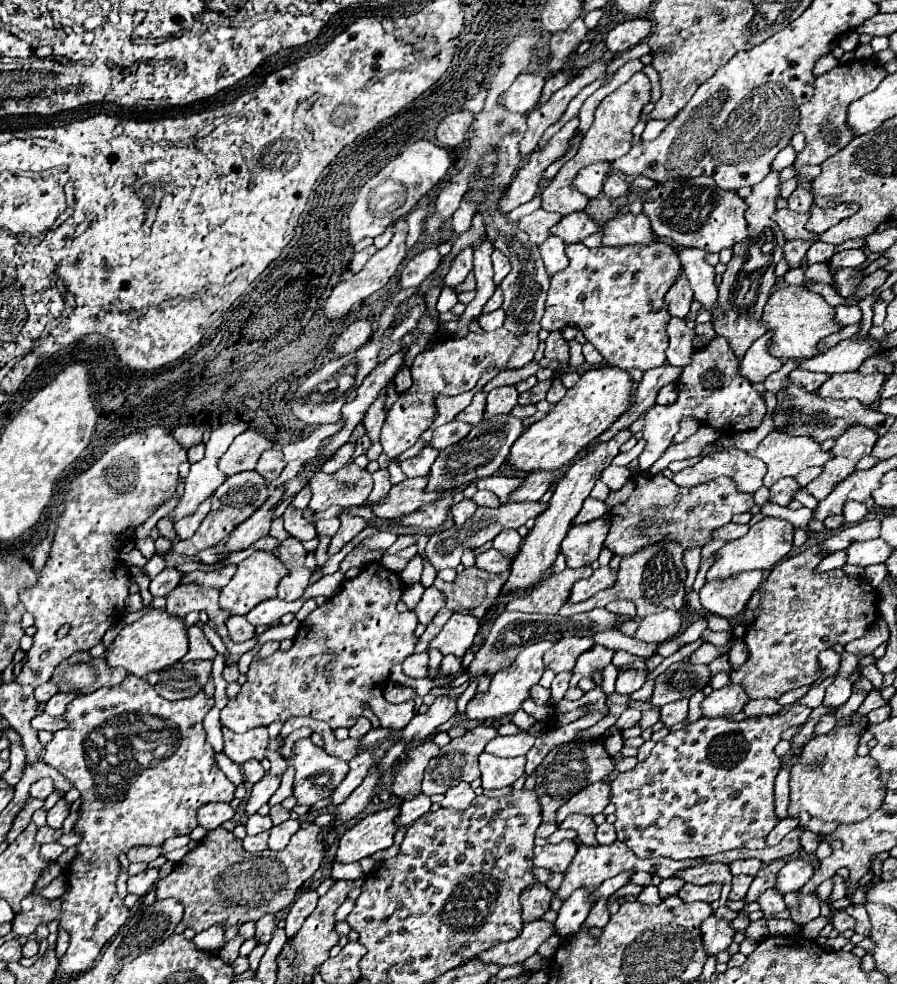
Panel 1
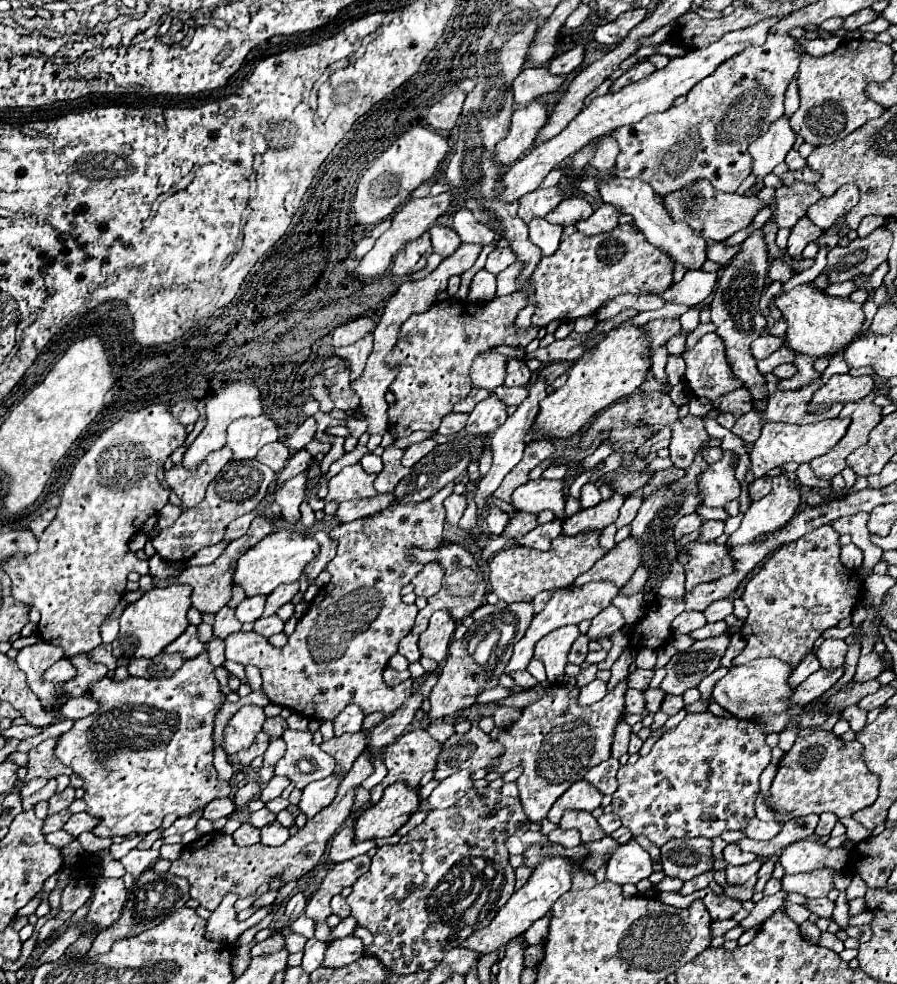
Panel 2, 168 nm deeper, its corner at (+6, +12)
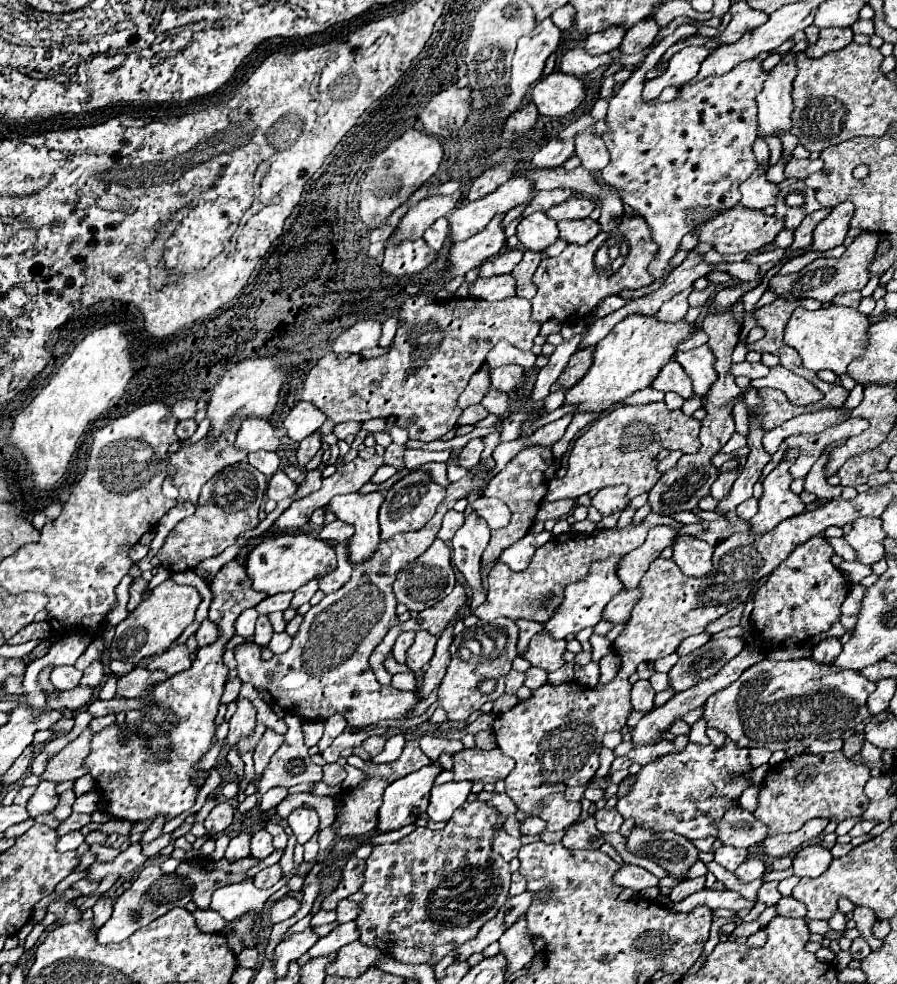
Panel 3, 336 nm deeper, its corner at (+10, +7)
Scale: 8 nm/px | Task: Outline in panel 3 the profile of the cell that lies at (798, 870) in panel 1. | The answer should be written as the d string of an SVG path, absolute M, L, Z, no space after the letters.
M807 845L799 849L793 857L793 875L797 877L819 877L829 863L833 861L833 855L823 845Z

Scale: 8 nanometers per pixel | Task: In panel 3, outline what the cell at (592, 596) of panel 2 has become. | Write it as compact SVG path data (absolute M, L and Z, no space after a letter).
M611 557L611 559L605 559L605 561L597 561L591 565L591 573L573 583L573 585L567 585L565 587L565 595L563 595L563 603L555 609L555 613L543 623L547 633L555 633L559 635L561 639L565 639L567 635L571 633L579 633L581 629L585 627L595 627L599 621L601 621L601 611L603 607L623 589L621 581L617 579L615 571L617 571L617 565L619 565L619 559L621 557Z

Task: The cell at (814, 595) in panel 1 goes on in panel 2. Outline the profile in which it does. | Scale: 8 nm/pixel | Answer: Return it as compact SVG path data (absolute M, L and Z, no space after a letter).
M827 524L781 546L763 562L743 592L749 616L741 634L747 646L733 664L773 656L795 668L801 658L813 650L815 640L827 628L851 616L859 602L863 582L857 570L849 570L841 564L839 550L839 532Z

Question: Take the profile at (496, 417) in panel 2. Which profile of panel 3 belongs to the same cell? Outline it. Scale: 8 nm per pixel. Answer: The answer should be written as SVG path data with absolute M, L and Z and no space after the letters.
M483 437L471 439L459 453L459 465L473 469L481 461L481 451L483 451Z

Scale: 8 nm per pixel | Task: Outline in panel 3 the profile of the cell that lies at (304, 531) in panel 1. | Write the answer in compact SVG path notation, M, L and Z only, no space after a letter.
M277 471L271 479L269 479L269 489L267 489L267 495L269 499L273 501L283 501L287 497L293 497L297 493L297 483L291 481L283 471Z

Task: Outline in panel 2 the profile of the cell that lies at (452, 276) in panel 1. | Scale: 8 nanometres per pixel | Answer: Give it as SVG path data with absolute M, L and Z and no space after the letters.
M443 224L431 226L431 228L429 228L429 234L431 234L433 250L439 252L443 258L445 258L445 256L451 256L451 254L459 248L459 244L461 244L457 232L451 230L449 226L443 226Z

